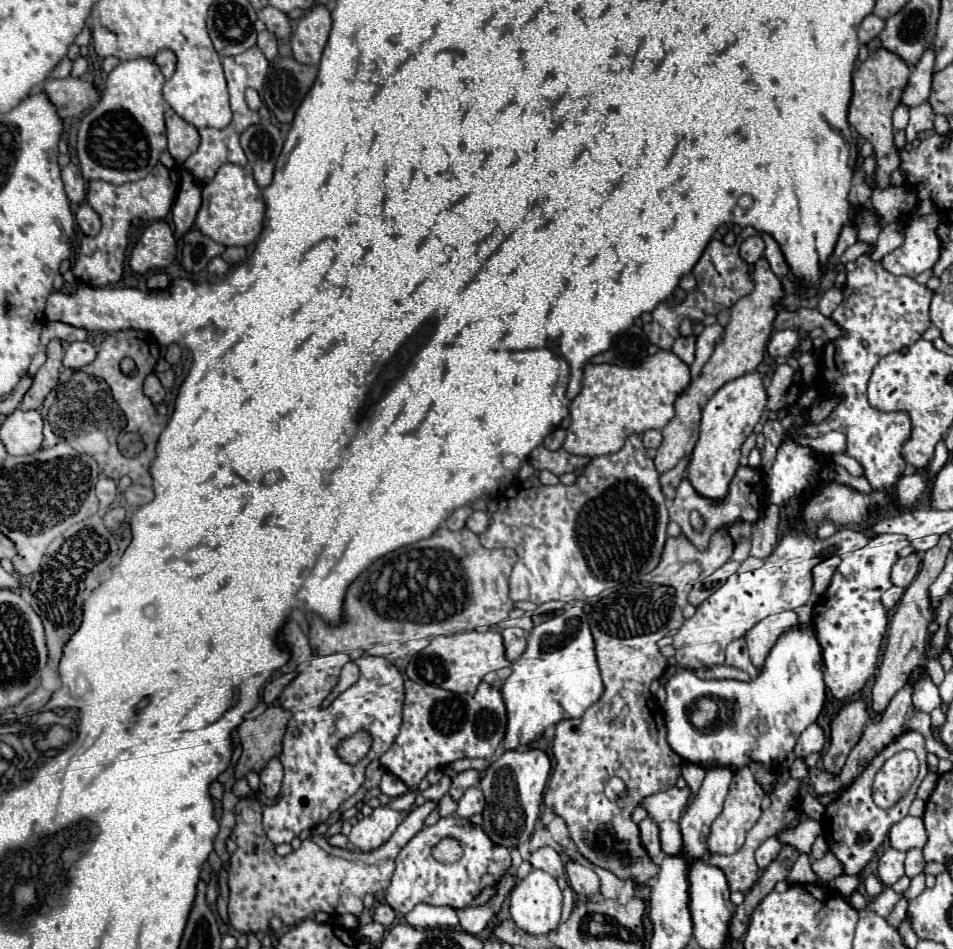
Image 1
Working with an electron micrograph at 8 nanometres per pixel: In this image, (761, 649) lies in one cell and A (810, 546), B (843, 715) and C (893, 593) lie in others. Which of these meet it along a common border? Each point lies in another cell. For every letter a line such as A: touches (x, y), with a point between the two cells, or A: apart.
A: touches (764, 618)
B: apart
C: apart

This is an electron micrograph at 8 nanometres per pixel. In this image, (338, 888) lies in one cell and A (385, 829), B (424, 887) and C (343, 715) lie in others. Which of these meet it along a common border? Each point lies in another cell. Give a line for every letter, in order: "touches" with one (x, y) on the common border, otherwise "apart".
A: touches (384, 842)
B: touches (397, 856)
C: touches (263, 828)

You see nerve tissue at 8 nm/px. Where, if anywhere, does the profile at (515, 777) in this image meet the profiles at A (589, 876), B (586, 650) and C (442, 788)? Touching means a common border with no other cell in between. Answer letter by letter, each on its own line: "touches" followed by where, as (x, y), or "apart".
A: apart
B: touches (517, 748)
C: apart

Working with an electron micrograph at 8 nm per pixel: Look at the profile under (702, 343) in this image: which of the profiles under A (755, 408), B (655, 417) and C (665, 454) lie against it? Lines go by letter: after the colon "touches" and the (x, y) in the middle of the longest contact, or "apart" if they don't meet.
A: apart
B: touches (689, 372)
C: touches (710, 356)

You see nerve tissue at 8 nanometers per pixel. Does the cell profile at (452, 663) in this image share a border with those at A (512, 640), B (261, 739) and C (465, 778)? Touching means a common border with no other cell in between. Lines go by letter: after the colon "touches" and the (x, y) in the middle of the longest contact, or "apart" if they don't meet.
A: touches (503, 647)
B: apart
C: apart

